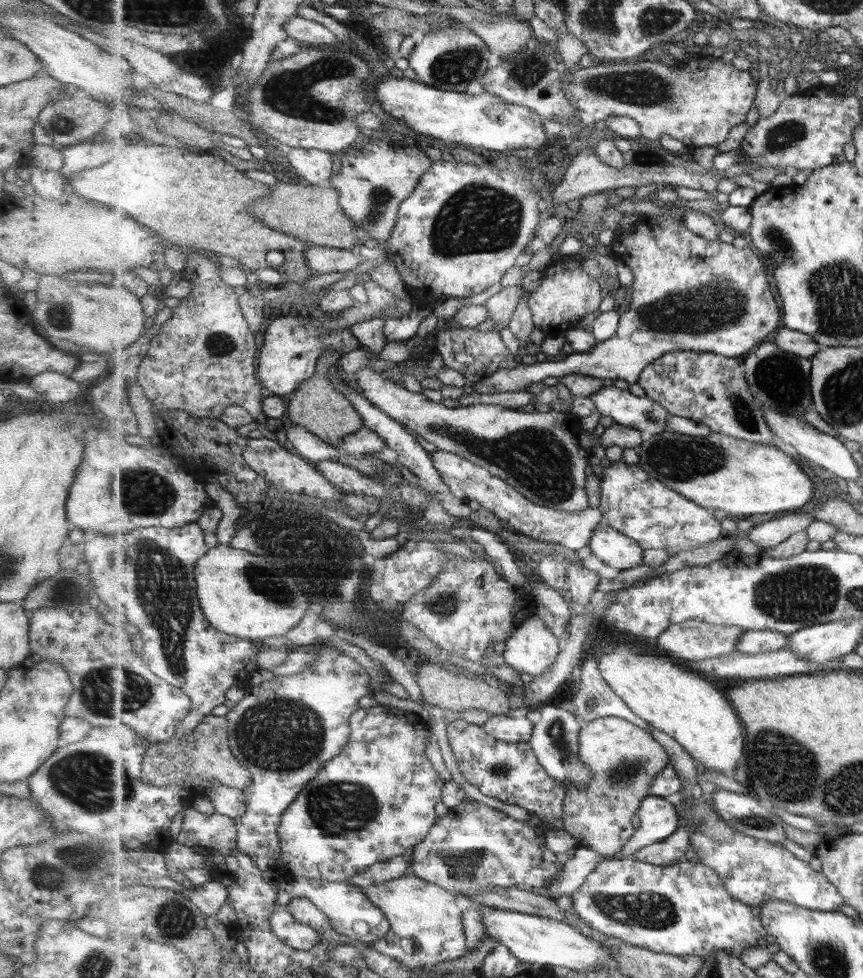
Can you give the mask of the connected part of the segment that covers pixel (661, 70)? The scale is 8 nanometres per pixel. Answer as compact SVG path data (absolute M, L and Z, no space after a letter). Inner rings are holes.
M694 55L689 61L681 61L681 69L671 69L669 65L663 64L663 62L655 60L634 60L632 64L627 63L615 63L615 64L601 64L600 62L594 62L590 67L579 67L576 71L568 73L562 71L562 82L564 85L562 89L565 91L566 97L570 100L570 103L576 107L579 111L583 112L594 122L604 121L612 116L626 116L635 119L642 126L642 137L649 140L660 140L663 134L685 144L689 149L696 146L717 146L721 142L727 140L731 128L735 128L737 124L745 122L747 120L747 114L751 112L754 103L756 102L756 94L758 93L759 80L755 79L755 75L749 70L739 70L735 68L731 63L723 63L721 57L704 57L700 55Z

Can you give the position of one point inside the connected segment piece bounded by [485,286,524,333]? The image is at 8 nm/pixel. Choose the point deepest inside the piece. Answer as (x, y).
(501, 306)

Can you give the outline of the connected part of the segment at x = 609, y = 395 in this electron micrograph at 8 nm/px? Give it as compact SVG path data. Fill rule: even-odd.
M604 387L599 393L591 395L591 400L595 402L599 414L610 416L614 423L623 426L631 426L642 430L646 435L661 434L668 431L668 420L670 420L670 410L663 407L661 403L654 399L635 396L629 390L621 390L621 388Z

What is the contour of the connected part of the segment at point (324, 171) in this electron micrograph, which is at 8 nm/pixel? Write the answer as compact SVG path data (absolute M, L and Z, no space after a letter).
M292 147L287 149L287 158L290 165L296 170L295 175L306 180L307 184L322 186L334 175L333 160L336 154L315 148L306 149L305 147Z

